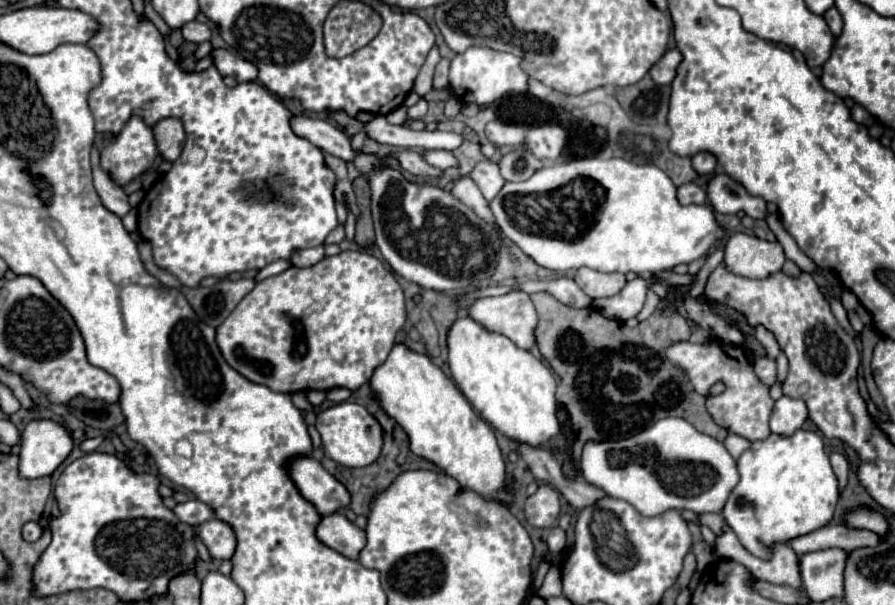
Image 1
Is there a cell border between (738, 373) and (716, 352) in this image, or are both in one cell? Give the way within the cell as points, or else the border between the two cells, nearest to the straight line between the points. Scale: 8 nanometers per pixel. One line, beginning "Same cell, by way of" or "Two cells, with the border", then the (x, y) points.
Same cell, by way of (729, 363)

